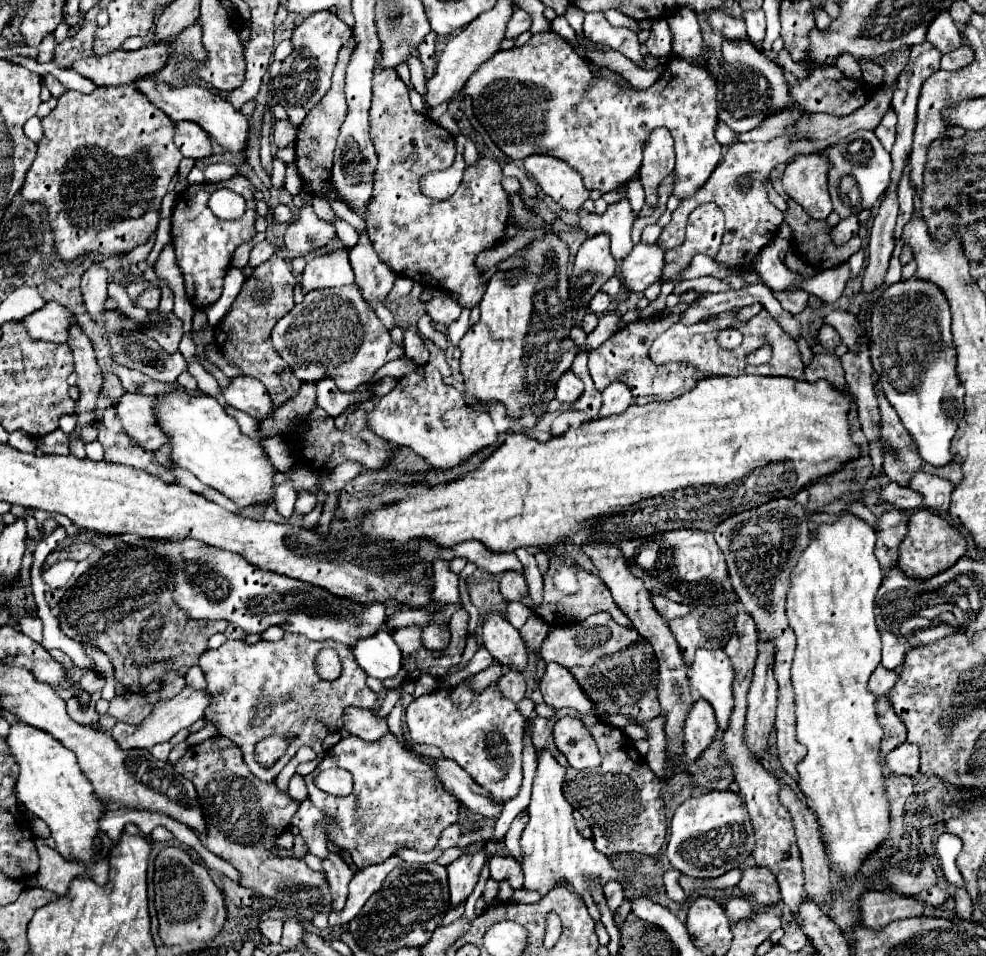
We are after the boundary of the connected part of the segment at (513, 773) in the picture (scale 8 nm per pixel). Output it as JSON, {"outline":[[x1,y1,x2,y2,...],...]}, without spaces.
{"outline":[[496,682,480,694,468,684,424,694,406,708,406,724,412,742,438,746,446,758,458,762,476,784,486,788,496,802,504,804,518,794,522,784,522,734,526,720,514,702,504,700]]}

